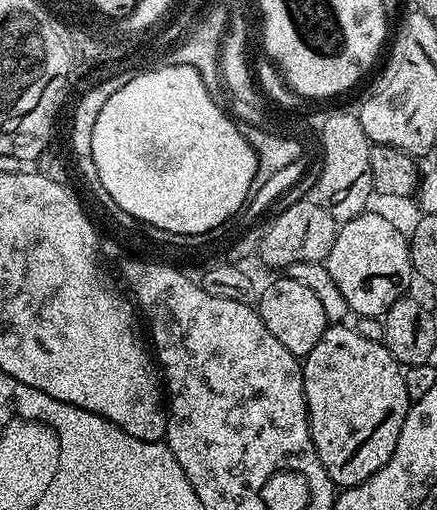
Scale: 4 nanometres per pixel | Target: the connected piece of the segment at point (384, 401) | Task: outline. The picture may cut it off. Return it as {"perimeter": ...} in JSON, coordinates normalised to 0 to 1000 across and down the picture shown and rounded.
{"perimeter":[[[801,635],[748,637],[723,682],[696,698],[691,751],[714,871],[767,955],[819,953],[906,886],[915,839],[943,794],[922,720],[881,675],[840,667]]]}

